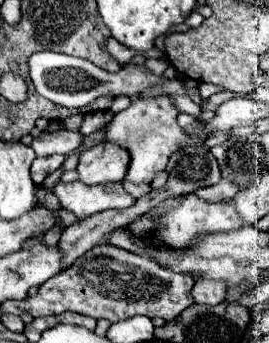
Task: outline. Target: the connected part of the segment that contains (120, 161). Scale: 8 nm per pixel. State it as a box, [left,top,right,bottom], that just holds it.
[80,141,130,185]

